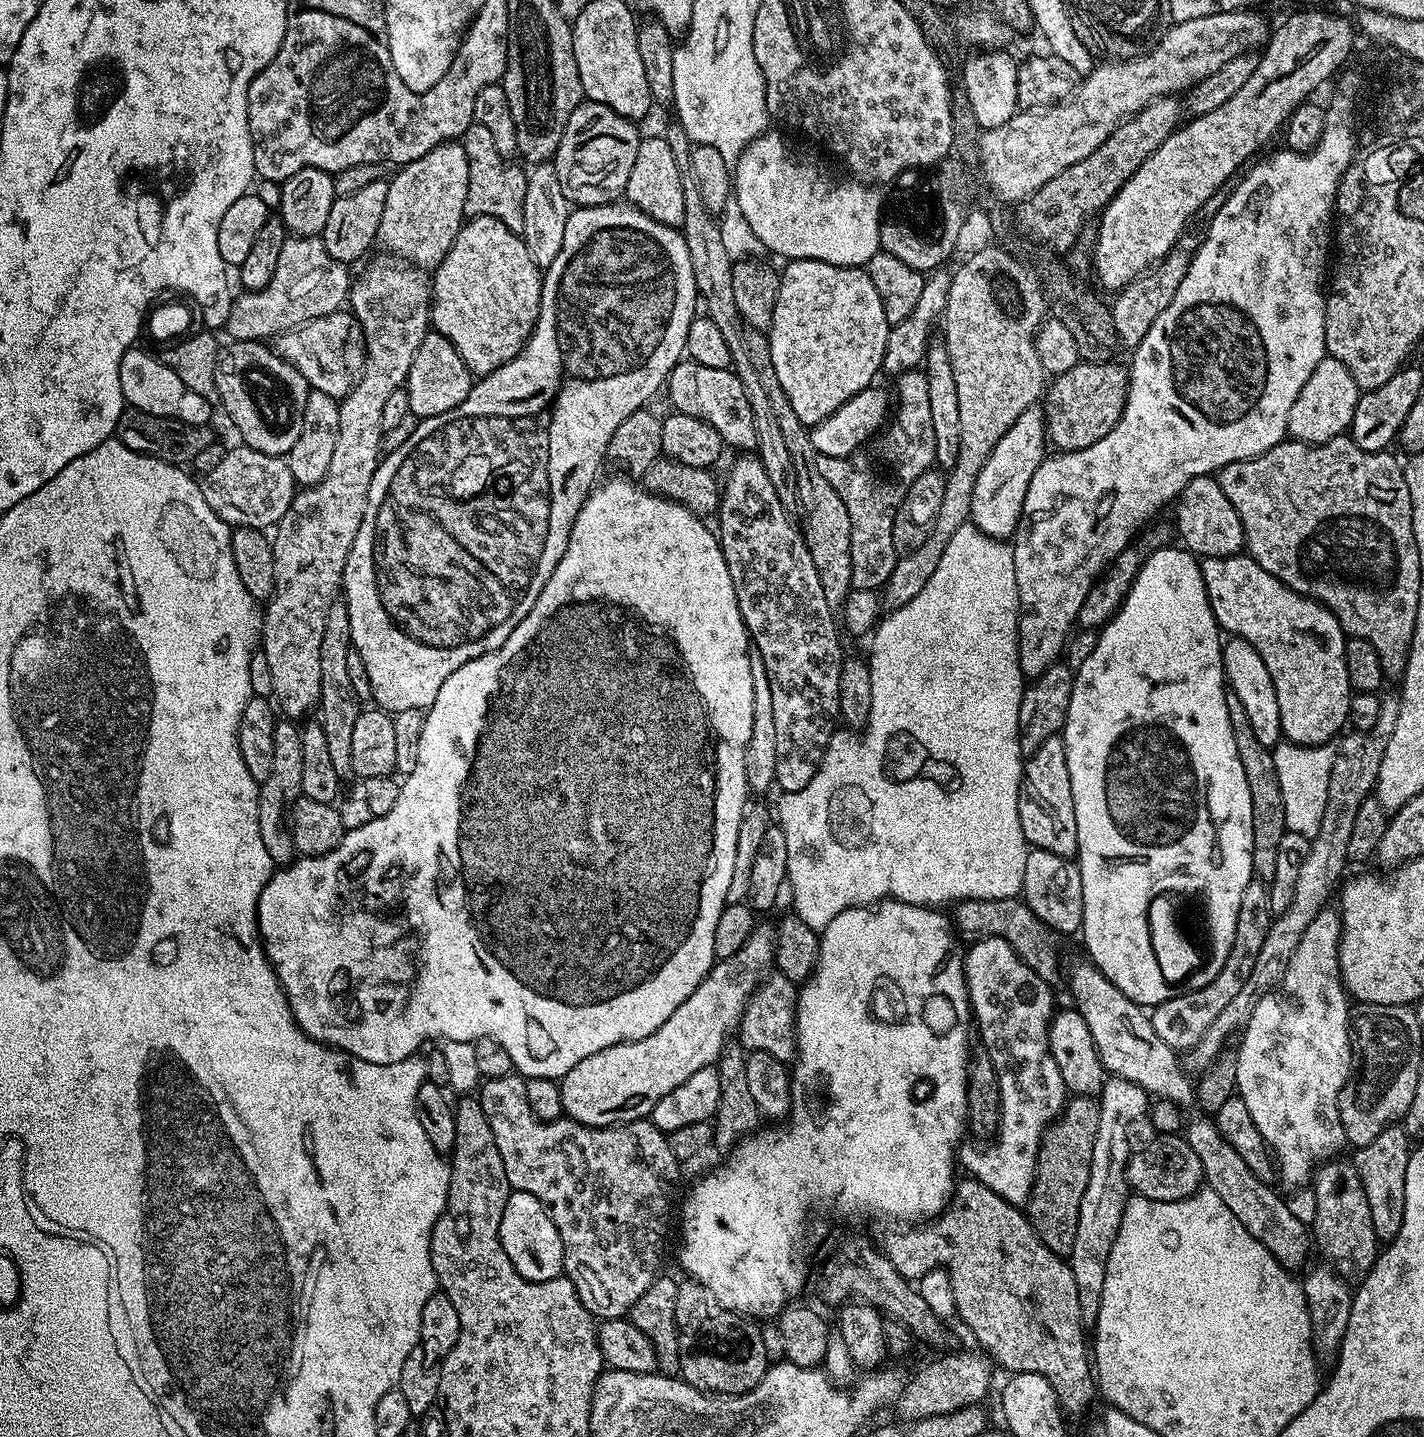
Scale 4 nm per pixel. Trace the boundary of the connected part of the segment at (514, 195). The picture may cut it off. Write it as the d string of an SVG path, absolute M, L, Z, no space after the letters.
M471 124L464 131L462 143L466 150L466 162L470 170L470 178L466 186L465 217L489 216L498 218L512 232L522 233L524 221L524 203L526 202L526 182L528 172L520 169L511 159L498 154L494 146L493 135L486 126Z

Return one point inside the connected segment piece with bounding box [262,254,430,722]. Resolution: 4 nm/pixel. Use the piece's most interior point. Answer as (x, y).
(391, 300)

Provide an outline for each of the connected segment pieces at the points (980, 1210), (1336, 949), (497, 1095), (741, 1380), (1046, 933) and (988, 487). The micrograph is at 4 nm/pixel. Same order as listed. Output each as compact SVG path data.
M964 1178L957 1183L951 1200L948 1201L948 1207L936 1217L935 1220L929 1220L921 1223L919 1226L908 1226L905 1232L892 1232L884 1240L882 1245L882 1253L894 1266L894 1269L911 1282L920 1281L924 1275L929 1274L935 1268L945 1269L950 1278L950 1284L954 1290L954 1302L956 1303L956 1313L958 1320L961 1320L966 1327L972 1331L972 1336L977 1340L979 1347L997 1365L1000 1364L1005 1368L1008 1374L1017 1372L1029 1372L1030 1374L1040 1374L1050 1382L1053 1387L1054 1394L1065 1413L1084 1412L1088 1408L1088 1403L1092 1399L1097 1399L1098 1384L1094 1379L1094 1368L1090 1363L1090 1348L1084 1345L1084 1331L1086 1325L1080 1316L1080 1307L1078 1306L1078 1286L1074 1286L1074 1274L1070 1270L1070 1266L1066 1263L1065 1257L1054 1254L1049 1250L1042 1238L1038 1238L1038 1234L1032 1229L1032 1221L1017 1205L1006 1202L1006 1198L998 1198L998 1194L994 1194L994 1190L990 1190L990 1186L982 1186L977 1180Z
M1326 906L1306 926L1306 934L1302 934L1302 942L1298 942L1298 950L1294 950L1294 958L1290 958L1290 966L1286 966L1286 974L1280 985L1273 991L1268 992L1254 1006L1254 1014L1250 1014L1250 1022L1245 1026L1242 1035L1239 1037L1240 1049L1235 1049L1237 1060L1237 1082L1236 1092L1242 1102L1246 1102L1246 1110L1250 1110L1250 1118L1254 1118L1254 1126L1258 1126L1258 1134L1268 1144L1268 1151L1272 1153L1275 1171L1278 1173L1278 1180L1289 1184L1289 1189L1303 1188L1311 1181L1315 1171L1324 1163L1341 1155L1340 1152L1346 1148L1342 1122L1338 1114L1338 1098L1342 1086L1348 1081L1348 1073L1352 1071L1352 1051L1348 1041L1348 1029L1350 1027L1350 997L1345 989L1343 980L1340 979L1340 913L1335 907Z
M519 1074L484 1080L481 1083L478 1099L482 1106L482 1114L486 1114L486 1122L490 1122L490 1130L494 1130L494 1142L498 1145L498 1154L502 1154L502 1166L506 1166L506 1178L509 1189L534 1194L538 1202L542 1202L548 1211L548 1217L554 1222L564 1247L563 1275L574 1286L582 1306L597 1320L619 1320L627 1317L632 1311L634 1302L650 1290L650 1286L658 1279L660 1268L660 1251L664 1248L664 1235L668 1232L668 1215L672 1212L672 1195L676 1192L676 1179L680 1176L681 1165L674 1158L668 1145L668 1138L661 1132L651 1119L635 1120L629 1124L615 1124L609 1128L591 1128L567 1118L558 1120L540 1120L530 1110L530 1102L526 1102L525 1077Z
M691 1278L676 1286L676 1325L680 1328L679 1379L700 1392L737 1396L750 1391L768 1373L770 1359L764 1336L751 1319L723 1308L715 1291Z
M1012 897L1010 899L974 899L962 900L955 905L954 927L957 933L973 939L986 937L1001 937L1010 942L1011 948L1026 962L1032 970L1044 981L1055 983L1058 976L1056 968L1056 954L1052 950L1051 929L1046 928L1040 919L1030 910L1023 899Z
M1040 406L1026 409L1018 418L1018 422L1014 422L1014 426L1010 426L1010 430L1006 430L1006 434L998 438L998 446L994 446L990 458L986 458L986 466L982 466L982 474L978 474L978 482L974 482L974 502L970 520L978 530L982 530L982 534L1002 541L1015 537L1022 514L1022 502L1026 502L1026 490L1030 486L1030 478L1034 478L1034 470L1038 470L1040 463L1046 459L1044 444L1046 445L1047 440L1048 425L1044 423L1044 410Z

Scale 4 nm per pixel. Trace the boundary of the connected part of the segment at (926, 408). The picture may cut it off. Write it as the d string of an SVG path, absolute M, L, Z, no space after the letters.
M920 370L902 372L894 382L894 415L883 431L848 456L817 455L814 460L818 474L834 486L838 498L846 502L846 510L850 514L852 586L857 592L876 592L883 589L890 578L898 559L892 537L894 514L898 506L902 506L906 490L910 490L916 479L936 464L929 383L925 373Z

